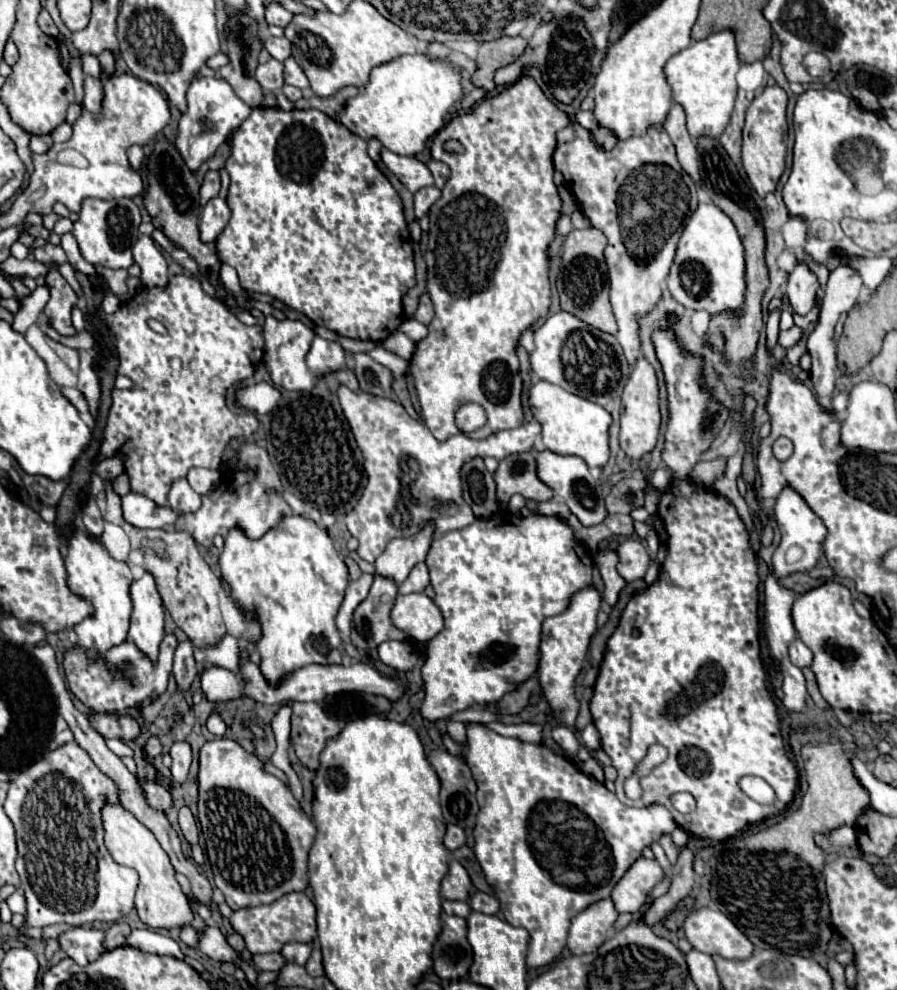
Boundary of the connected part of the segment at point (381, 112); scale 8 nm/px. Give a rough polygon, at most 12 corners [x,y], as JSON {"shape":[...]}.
{"shape":[[447,60],[371,70],[337,122],[415,156],[461,98]]}

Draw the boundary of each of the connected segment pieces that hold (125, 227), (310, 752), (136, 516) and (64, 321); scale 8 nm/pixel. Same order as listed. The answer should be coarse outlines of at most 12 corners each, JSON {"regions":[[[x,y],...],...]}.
{"regions":[[[87,198],[71,234],[89,264],[129,268],[141,212]],[[295,702],[291,742],[309,770],[319,768],[339,724],[315,702]],[[143,494],[123,496],[123,516],[137,528],[165,528],[179,518]],[[59,272],[47,274],[45,310],[53,328],[75,336],[71,308],[77,294]]]}

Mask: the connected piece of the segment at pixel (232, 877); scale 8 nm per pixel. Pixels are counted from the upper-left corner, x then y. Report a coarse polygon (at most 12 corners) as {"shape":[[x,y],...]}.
{"shape":[[233,740],[201,748],[199,822],[231,910],[307,888],[317,832]]}

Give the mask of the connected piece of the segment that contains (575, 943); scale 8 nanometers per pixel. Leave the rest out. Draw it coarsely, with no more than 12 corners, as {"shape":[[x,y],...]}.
{"shape":[[611,898],[571,920],[567,948],[595,952],[619,912]]}

